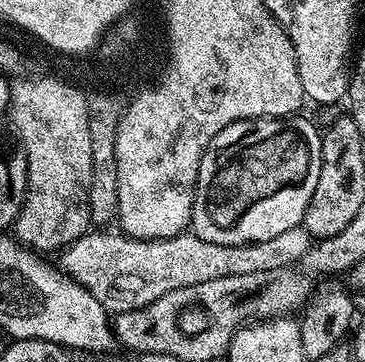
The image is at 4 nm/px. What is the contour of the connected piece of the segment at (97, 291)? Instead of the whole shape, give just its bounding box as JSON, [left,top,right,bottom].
[57,225,313,313]

